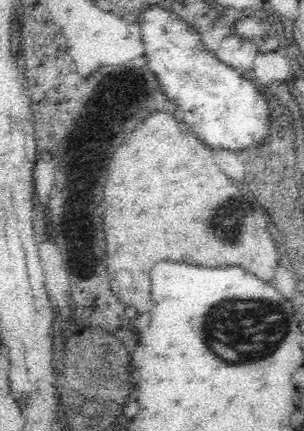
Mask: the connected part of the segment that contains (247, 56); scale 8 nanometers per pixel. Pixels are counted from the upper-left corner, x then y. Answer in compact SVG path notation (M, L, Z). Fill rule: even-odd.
M234 34L224 37L219 49L215 52L215 55L224 64L230 65L241 75L249 75L253 62L259 54L260 52L254 41Z

